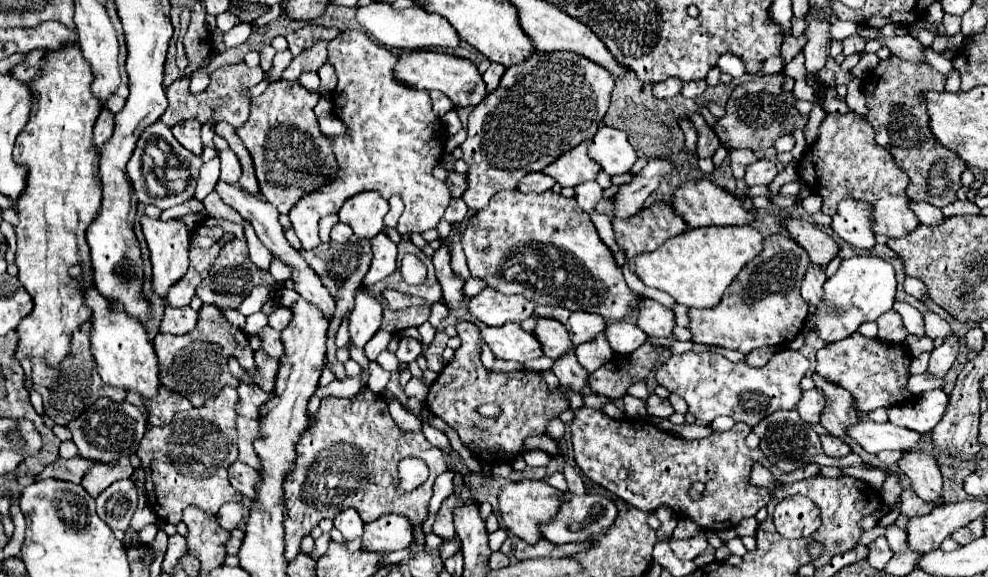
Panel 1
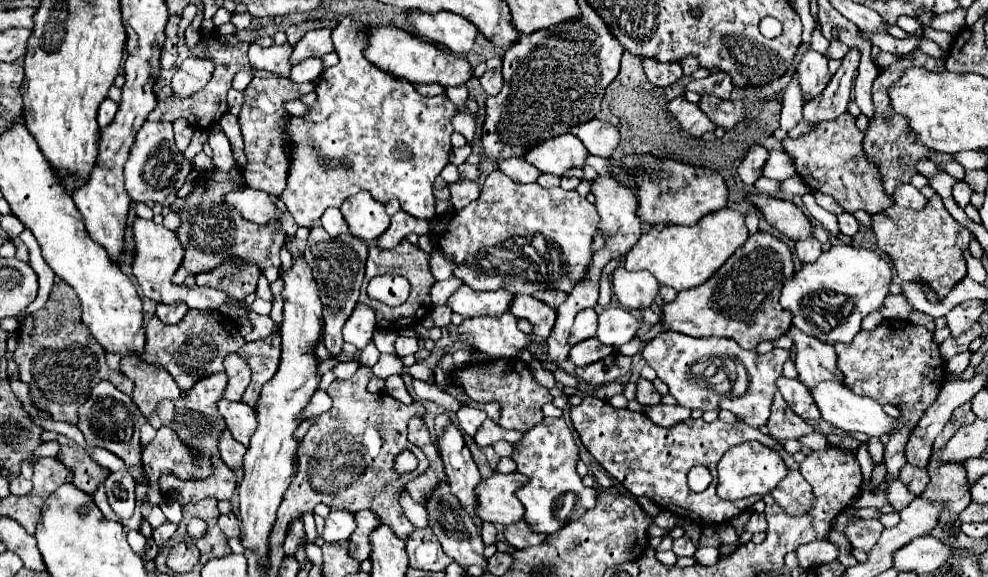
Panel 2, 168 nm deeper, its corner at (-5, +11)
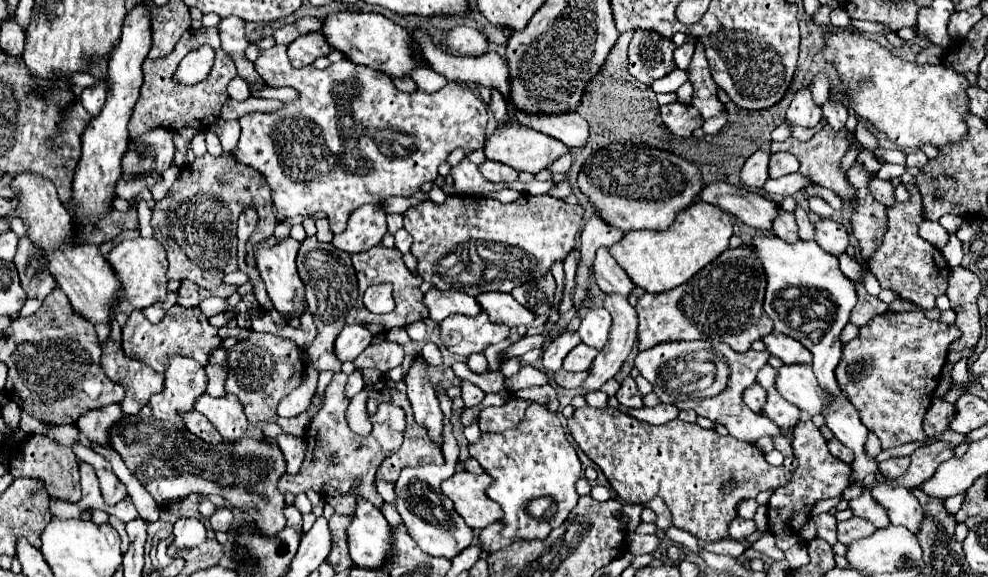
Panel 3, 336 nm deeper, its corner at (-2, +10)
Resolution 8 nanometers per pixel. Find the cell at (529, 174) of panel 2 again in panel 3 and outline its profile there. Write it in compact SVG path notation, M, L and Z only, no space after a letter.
M486 161L478 169L492 183L512 183L512 181L518 179L518 171L516 169L512 169L510 165L498 163L498 161Z

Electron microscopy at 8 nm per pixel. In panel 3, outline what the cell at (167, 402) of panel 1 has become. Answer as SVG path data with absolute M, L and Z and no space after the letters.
M116 319L110 323L110 339L102 347L102 359L100 359L100 363L102 363L104 373L112 381L116 381L116 383L120 383L124 387L126 397L124 397L124 401L120 405L126 411L126 415L138 415L138 411L148 403L148 399L154 393L162 393L164 391L164 375L156 373L154 369L150 369L142 361L134 361L134 359L126 357L126 353L122 351L122 329L120 329L120 325L118 325Z

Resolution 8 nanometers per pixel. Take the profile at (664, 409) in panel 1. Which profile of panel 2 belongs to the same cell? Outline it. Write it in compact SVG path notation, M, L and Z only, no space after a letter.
M645 378L637 380L637 402L641 406L655 406L655 404L661 402L661 396L655 392L653 384Z

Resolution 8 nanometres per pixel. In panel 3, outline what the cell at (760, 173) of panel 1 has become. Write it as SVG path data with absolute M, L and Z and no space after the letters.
M772 153L770 155L770 177L782 177L798 171L798 159L792 153Z

